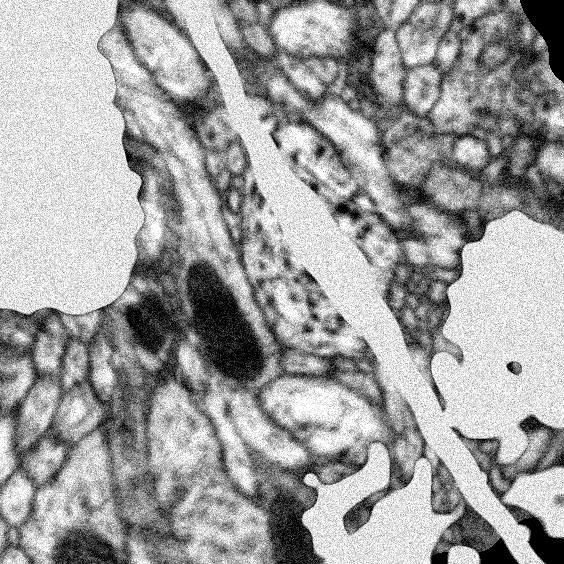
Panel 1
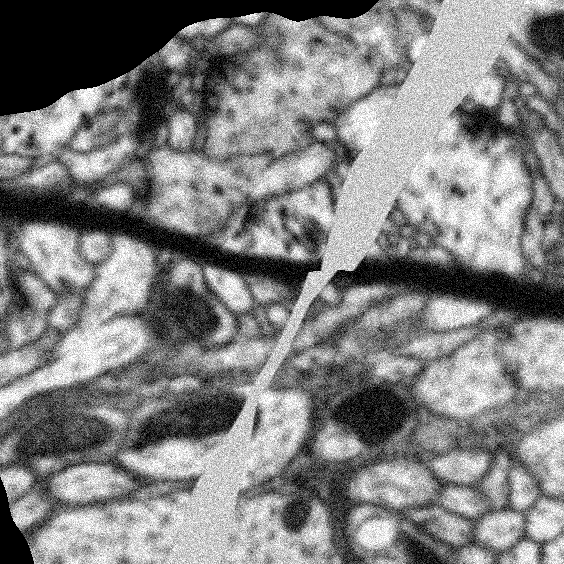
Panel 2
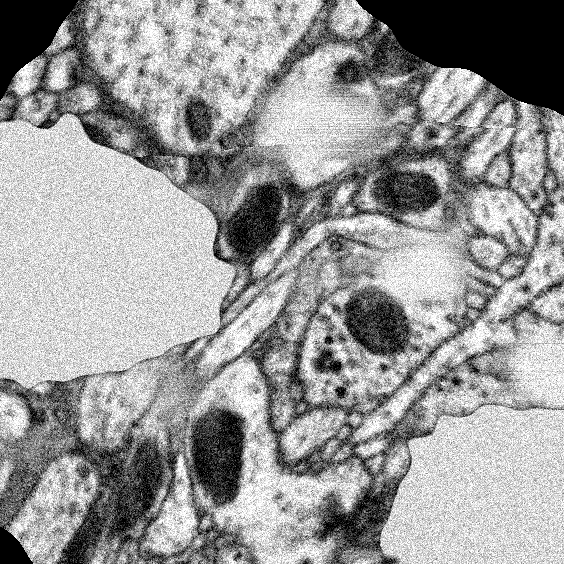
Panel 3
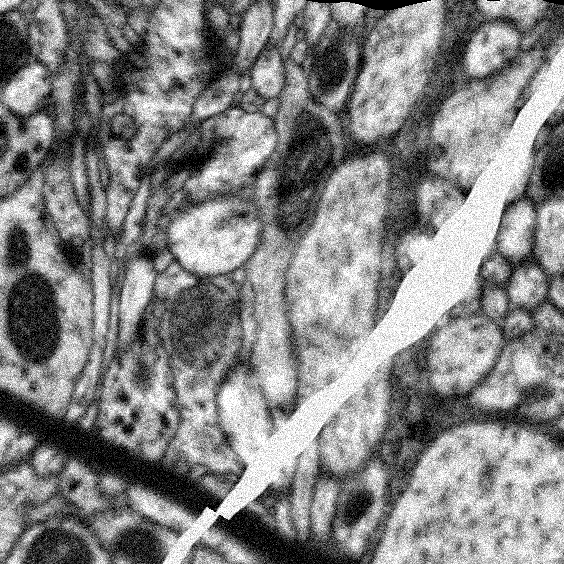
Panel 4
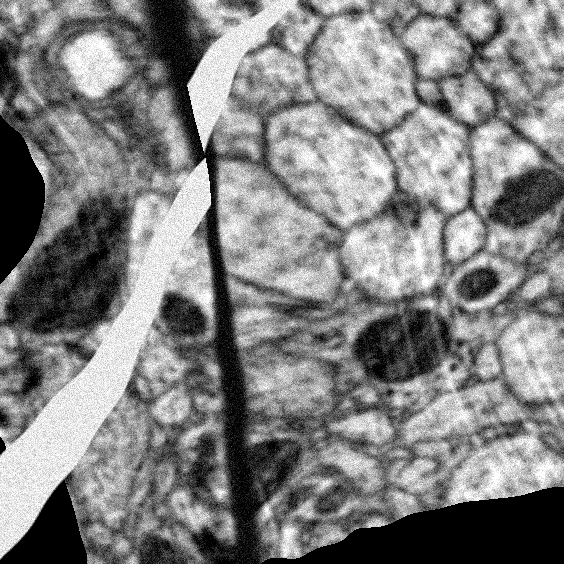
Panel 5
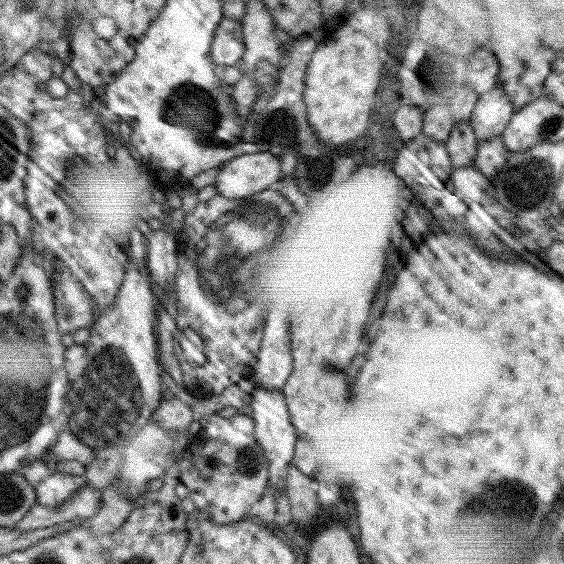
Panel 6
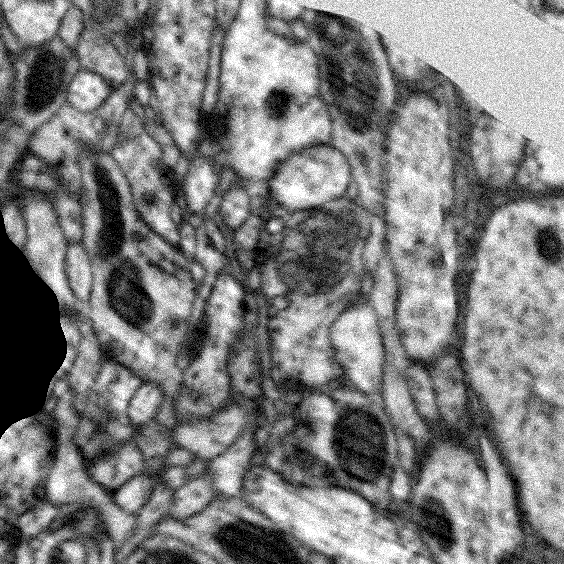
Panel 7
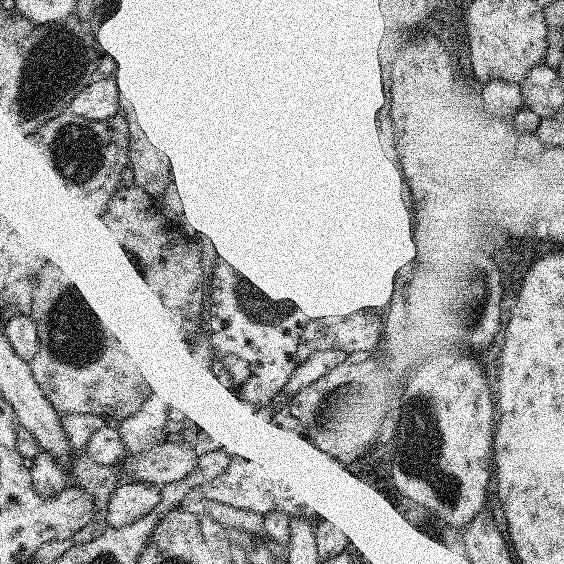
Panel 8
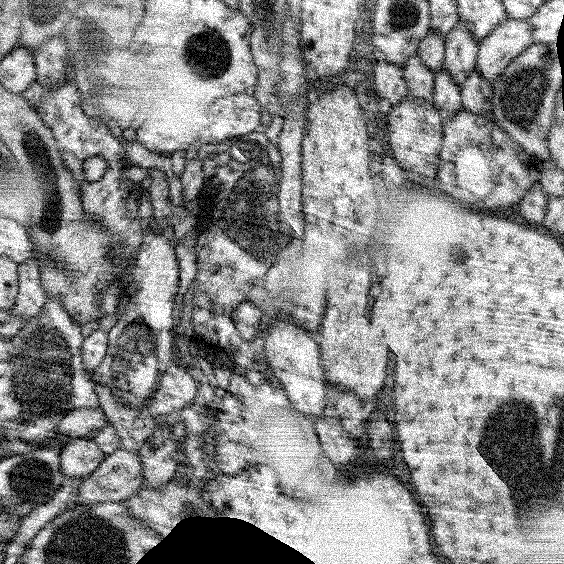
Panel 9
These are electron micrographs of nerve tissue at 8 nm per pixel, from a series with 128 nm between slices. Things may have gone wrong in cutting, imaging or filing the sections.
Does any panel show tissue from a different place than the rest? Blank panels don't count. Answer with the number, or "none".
5

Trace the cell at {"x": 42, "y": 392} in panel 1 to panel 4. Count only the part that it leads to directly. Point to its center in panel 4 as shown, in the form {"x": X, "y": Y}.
{"x": 528, "y": 288}

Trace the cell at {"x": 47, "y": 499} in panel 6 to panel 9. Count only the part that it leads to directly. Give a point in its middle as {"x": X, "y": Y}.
{"x": 78, "y": 458}

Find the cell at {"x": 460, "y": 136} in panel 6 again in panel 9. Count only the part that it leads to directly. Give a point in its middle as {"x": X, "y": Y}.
{"x": 447, "y": 100}

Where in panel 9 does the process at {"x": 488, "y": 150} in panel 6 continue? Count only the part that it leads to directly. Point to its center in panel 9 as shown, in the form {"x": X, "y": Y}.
{"x": 477, "y": 95}

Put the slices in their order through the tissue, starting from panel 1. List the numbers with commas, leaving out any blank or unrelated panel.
1, 2, 3, 8, 4, 7, 9, 6

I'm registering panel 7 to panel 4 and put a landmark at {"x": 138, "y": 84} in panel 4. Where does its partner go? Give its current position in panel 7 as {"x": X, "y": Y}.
{"x": 166, "y": 44}

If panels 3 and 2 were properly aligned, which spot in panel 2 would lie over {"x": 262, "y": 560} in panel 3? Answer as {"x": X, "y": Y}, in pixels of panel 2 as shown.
{"x": 508, "y": 196}

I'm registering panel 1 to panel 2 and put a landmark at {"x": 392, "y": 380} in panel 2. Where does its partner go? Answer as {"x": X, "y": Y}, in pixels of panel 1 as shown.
{"x": 173, "y": 324}

